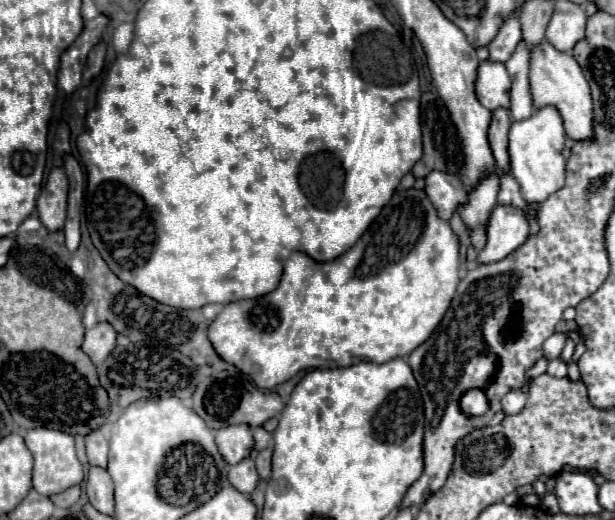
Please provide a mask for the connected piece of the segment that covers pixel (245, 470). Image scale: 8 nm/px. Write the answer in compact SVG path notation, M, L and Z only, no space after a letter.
M244 458L236 466L230 466L230 470L228 470L228 482L236 490L240 490L244 494L252 494L252 490L258 484L258 474L256 474L254 460L252 458Z

